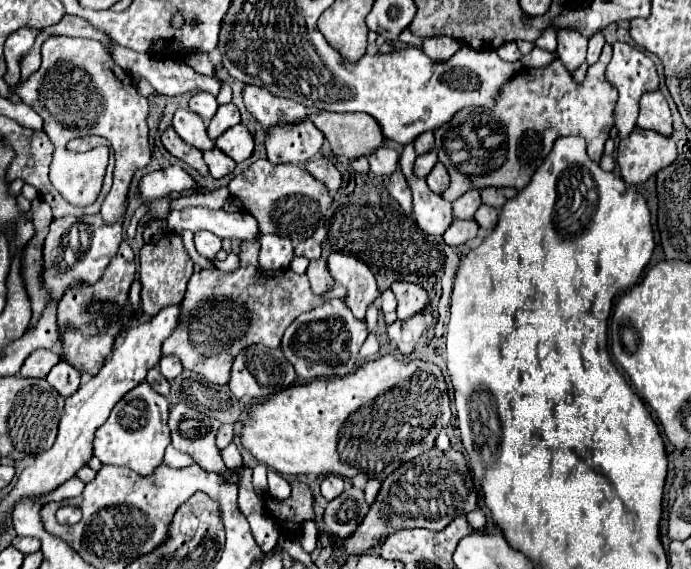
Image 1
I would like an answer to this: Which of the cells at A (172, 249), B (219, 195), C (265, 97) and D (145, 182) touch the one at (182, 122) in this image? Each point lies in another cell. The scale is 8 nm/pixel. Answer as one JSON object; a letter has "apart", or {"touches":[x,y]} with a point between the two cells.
{"A":"apart","B":"apart","C":"apart","D":"apart"}

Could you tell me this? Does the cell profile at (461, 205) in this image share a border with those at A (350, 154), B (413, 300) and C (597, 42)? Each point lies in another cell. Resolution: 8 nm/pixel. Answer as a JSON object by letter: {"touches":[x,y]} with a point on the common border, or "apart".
{"A":"apart","B":"apart","C":"apart"}

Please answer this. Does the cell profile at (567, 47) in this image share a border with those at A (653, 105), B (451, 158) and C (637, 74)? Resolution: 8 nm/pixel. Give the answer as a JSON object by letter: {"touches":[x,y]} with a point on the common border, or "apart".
{"A":"apart","B":{"touches":[563,66]},"C":"apart"}

